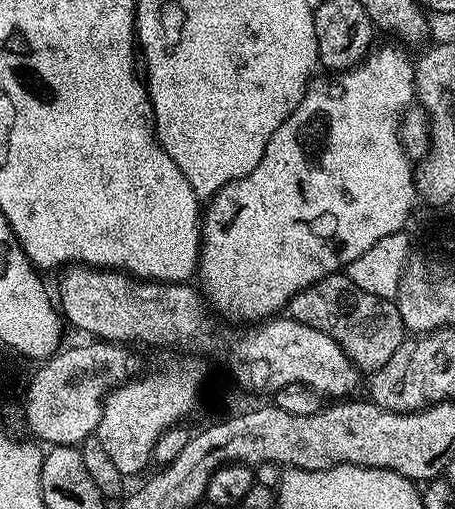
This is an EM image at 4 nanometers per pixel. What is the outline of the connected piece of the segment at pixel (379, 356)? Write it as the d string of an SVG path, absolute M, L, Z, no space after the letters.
M343 271L330 273L293 295L289 302L289 315L297 323L305 323L305 327L317 327L317 331L325 331L325 335L333 338L341 351L345 351L355 368L367 375L385 367L393 351L397 351L397 347L401 347L405 340L401 311L394 300L378 297L370 289L357 287L357 283L350 281Z

